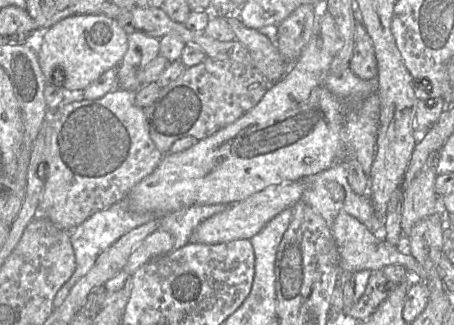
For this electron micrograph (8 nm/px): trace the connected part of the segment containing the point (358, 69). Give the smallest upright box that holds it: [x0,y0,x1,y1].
[349,20,377,80]

